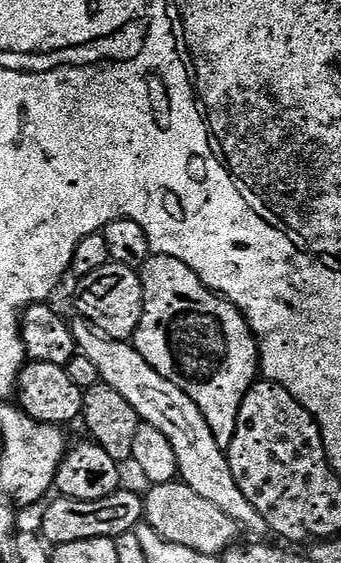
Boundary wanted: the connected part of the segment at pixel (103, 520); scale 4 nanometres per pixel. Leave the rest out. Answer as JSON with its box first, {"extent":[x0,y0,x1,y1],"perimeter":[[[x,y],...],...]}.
{"extent":[43,490,145,546],"perimeter":[[[120,490],[109,494],[109,498],[97,498],[93,502],[81,502],[68,496],[59,496],[55,501],[52,499],[43,512],[43,540],[48,545],[58,546],[69,542],[81,542],[85,538],[118,538],[127,532],[136,531],[145,520],[145,500],[140,493],[138,496],[135,492],[127,491]]]}

